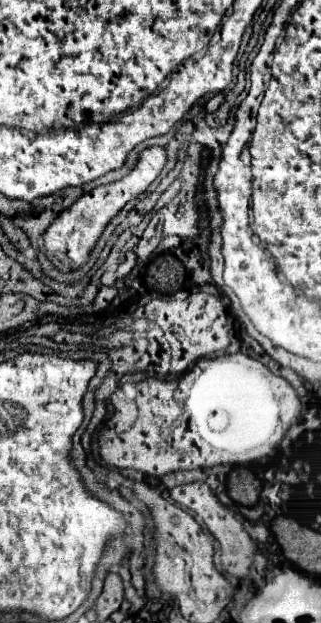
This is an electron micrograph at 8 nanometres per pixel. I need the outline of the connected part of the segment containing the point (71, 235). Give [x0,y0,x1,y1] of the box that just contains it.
[44,147,166,267]

